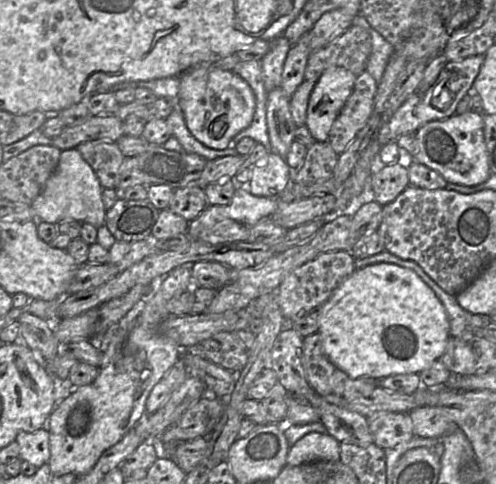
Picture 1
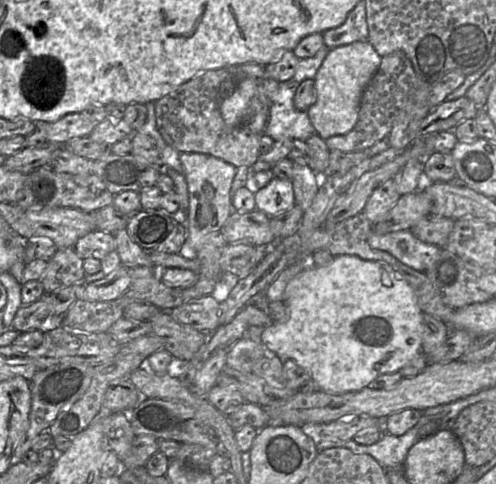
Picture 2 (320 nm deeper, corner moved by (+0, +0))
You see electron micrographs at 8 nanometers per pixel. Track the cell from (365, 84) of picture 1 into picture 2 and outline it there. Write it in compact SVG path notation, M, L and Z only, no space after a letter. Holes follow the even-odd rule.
M396 51L382 57L381 64L363 91L357 123L344 135L332 136L325 140L330 151L355 152L367 150L375 143L388 139L394 126L404 119L424 120L427 115L446 97L459 88L466 76L459 71L447 72L434 83L421 80L405 53Z

